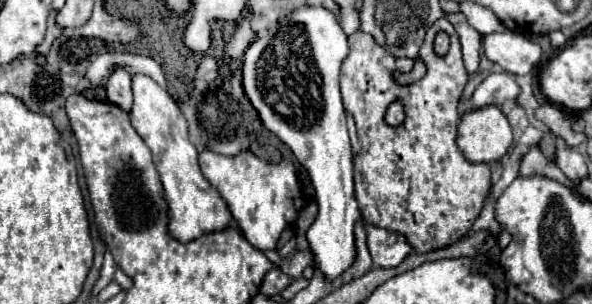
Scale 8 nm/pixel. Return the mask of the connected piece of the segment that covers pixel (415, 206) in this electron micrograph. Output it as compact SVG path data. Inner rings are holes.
M438 19L424 37L424 43L418 51L418 57L426 63L426 75L412 85L398 85L392 81L394 71L410 71L414 67L414 59L400 59L390 55L384 47L380 47L372 35L364 31L356 31L348 37L350 55L342 63L340 87L342 99L348 113L352 113L360 137L362 151L354 157L354 183L356 183L356 199L362 211L362 219L374 227L384 227L390 231L402 233L416 253L426 253L440 249L442 245L452 245L470 231L474 221L478 219L484 201L490 193L492 179L490 167L486 163L470 163L462 155L456 145L456 127L458 127L458 101L468 83L468 73L462 63L462 51L458 43L458 35L450 21ZM444 31L450 37L450 49L444 57L434 53L434 37ZM394 101L402 101L404 105L404 123L398 127L390 127L384 121L386 107Z

